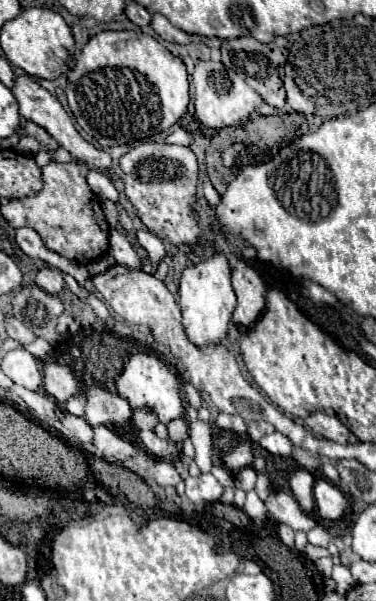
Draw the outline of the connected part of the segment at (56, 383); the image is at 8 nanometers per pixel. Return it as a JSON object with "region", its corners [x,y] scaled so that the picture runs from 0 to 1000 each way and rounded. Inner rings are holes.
{"region":[[[114,602],[114,649],[136,659],[152,672],[173,672],[184,662],[226,649],[226,639],[210,632],[199,616],[178,612],[157,602]]]}

